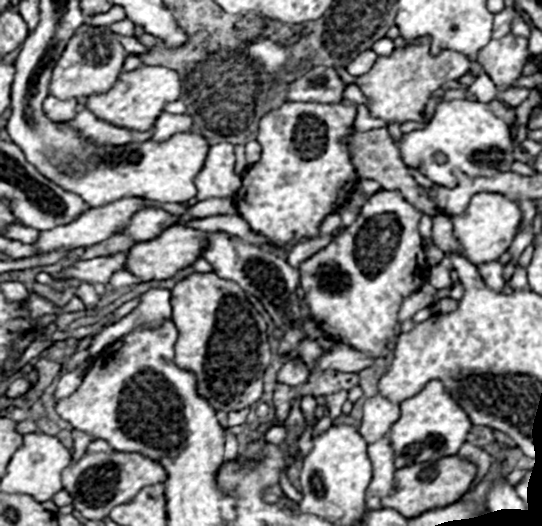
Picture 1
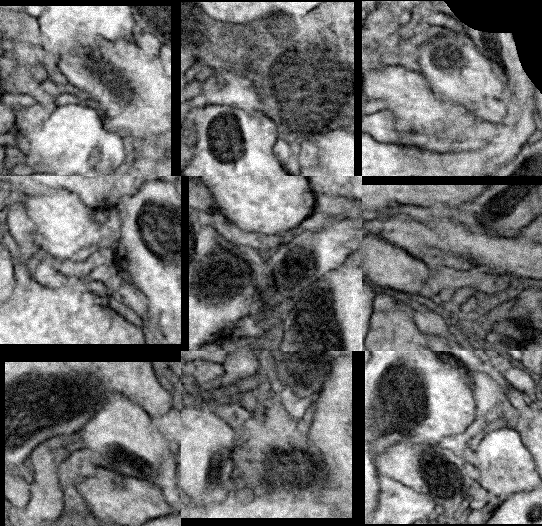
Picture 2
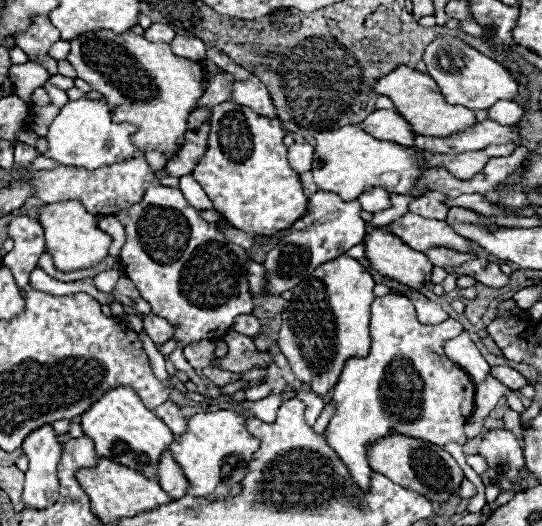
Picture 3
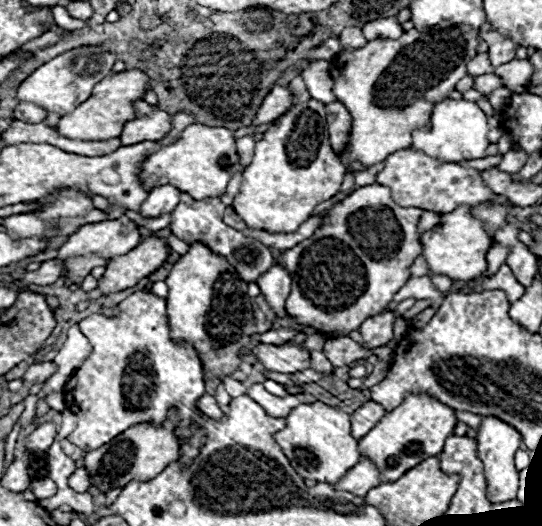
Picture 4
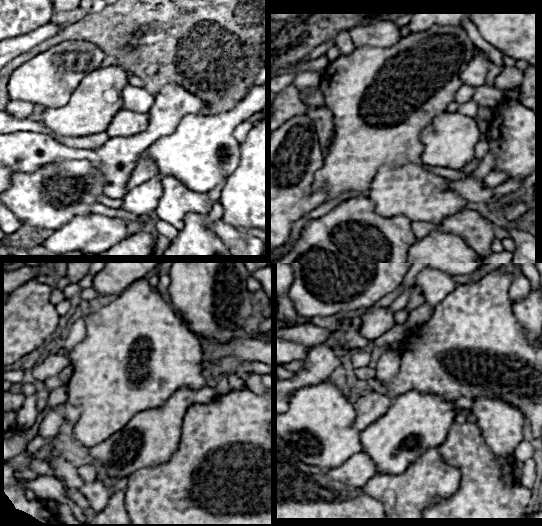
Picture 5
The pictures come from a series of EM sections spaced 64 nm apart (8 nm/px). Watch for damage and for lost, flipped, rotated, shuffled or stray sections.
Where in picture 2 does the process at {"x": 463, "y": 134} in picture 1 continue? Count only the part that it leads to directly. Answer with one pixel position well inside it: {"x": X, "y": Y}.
{"x": 61, "y": 147}

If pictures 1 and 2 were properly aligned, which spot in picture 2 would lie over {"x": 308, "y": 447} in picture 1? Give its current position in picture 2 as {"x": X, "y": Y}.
{"x": 223, "y": 438}

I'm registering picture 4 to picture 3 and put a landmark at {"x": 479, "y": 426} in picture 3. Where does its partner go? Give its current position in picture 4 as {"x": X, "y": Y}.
{"x": 62, "y": 426}

